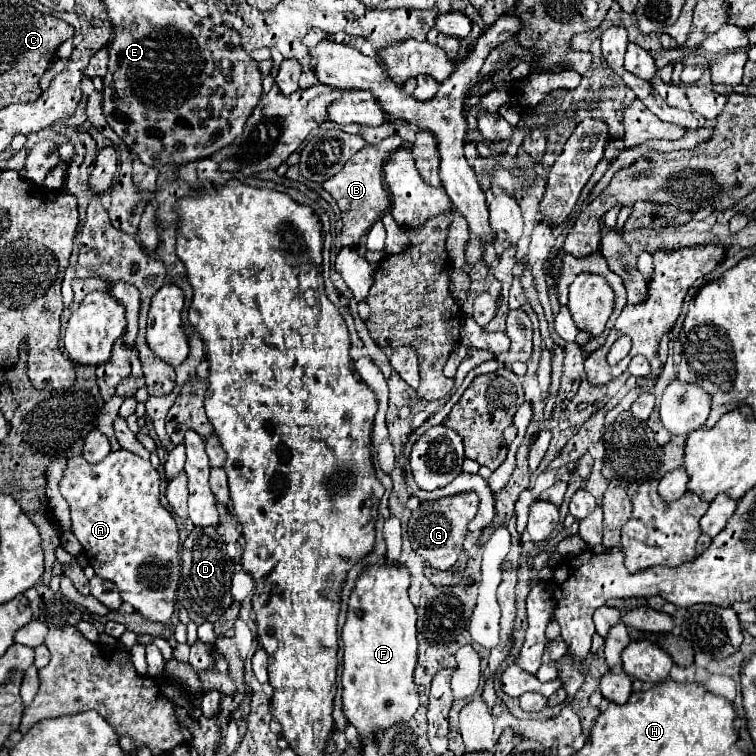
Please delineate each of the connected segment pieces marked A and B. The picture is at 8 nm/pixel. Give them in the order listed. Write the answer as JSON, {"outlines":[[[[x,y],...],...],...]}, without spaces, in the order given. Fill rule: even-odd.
{"outlines":[[[[124,449],[112,451],[100,463],[88,463],[84,457],[72,457],[60,481],[60,493],[70,505],[72,533],[80,541],[96,575],[112,581],[118,587],[122,601],[130,603],[142,617],[158,623],[170,621],[180,579],[180,535],[174,517],[160,505],[160,477],[152,463]]],[[[400,135],[386,137],[376,147],[364,145],[358,153],[354,153],[348,159],[348,163],[338,175],[322,183],[324,191],[328,191],[336,199],[342,213],[342,235],[340,235],[342,247],[352,247],[352,245],[356,247],[362,235],[366,235],[366,231],[372,227],[372,223],[376,223],[382,217],[382,213],[390,209],[390,199],[382,185],[382,165],[386,163],[386,157],[390,157],[390,153],[394,153],[400,145],[402,145]]]]}

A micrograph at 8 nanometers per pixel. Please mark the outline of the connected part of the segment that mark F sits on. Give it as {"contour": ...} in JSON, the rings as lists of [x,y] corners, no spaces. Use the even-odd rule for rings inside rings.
{"contour":[[[374,565],[366,569],[348,601],[348,617],[342,629],[342,709],[358,731],[360,747],[368,737],[378,737],[398,723],[410,721],[420,707],[412,681],[418,659],[416,611],[408,599],[410,573],[402,565]]]}

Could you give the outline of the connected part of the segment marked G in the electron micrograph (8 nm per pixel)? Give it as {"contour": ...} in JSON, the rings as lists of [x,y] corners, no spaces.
{"contour":[[[458,493],[452,497],[444,497],[438,501],[422,501],[418,509],[412,511],[412,517],[408,521],[408,535],[412,541],[412,549],[434,569],[446,571],[450,569],[460,553],[462,543],[466,539],[466,525],[474,519],[478,511],[478,495],[476,493]]]}

